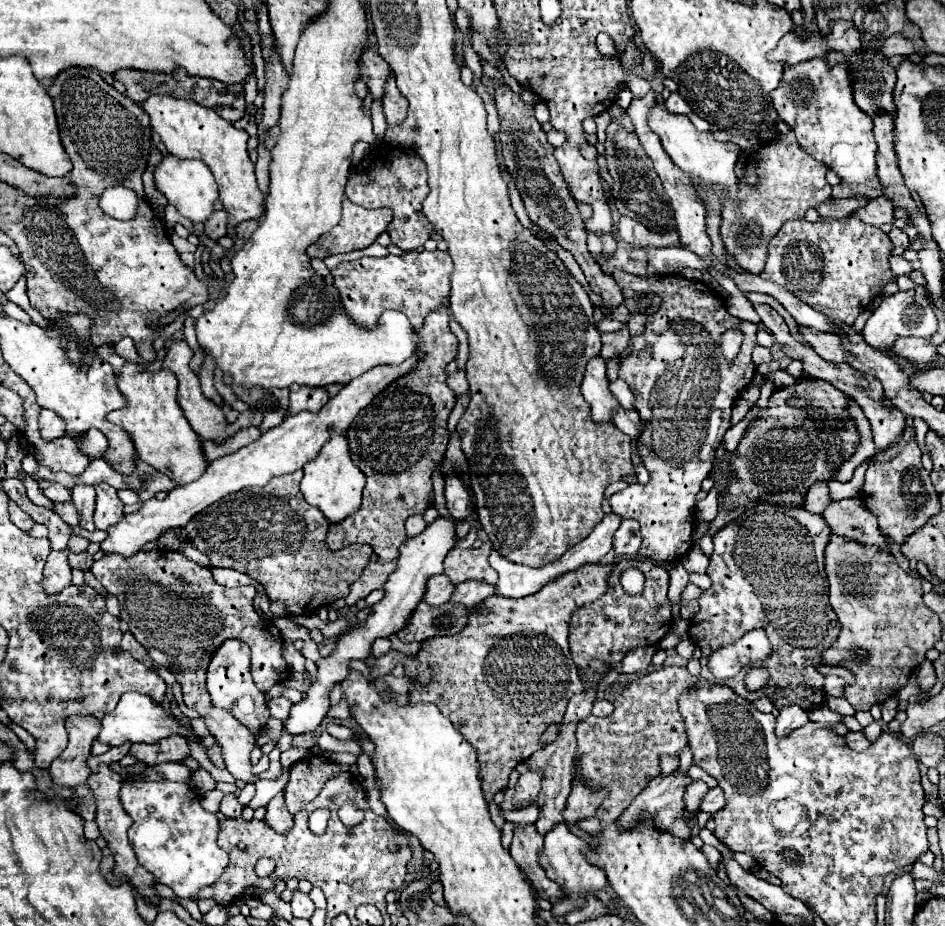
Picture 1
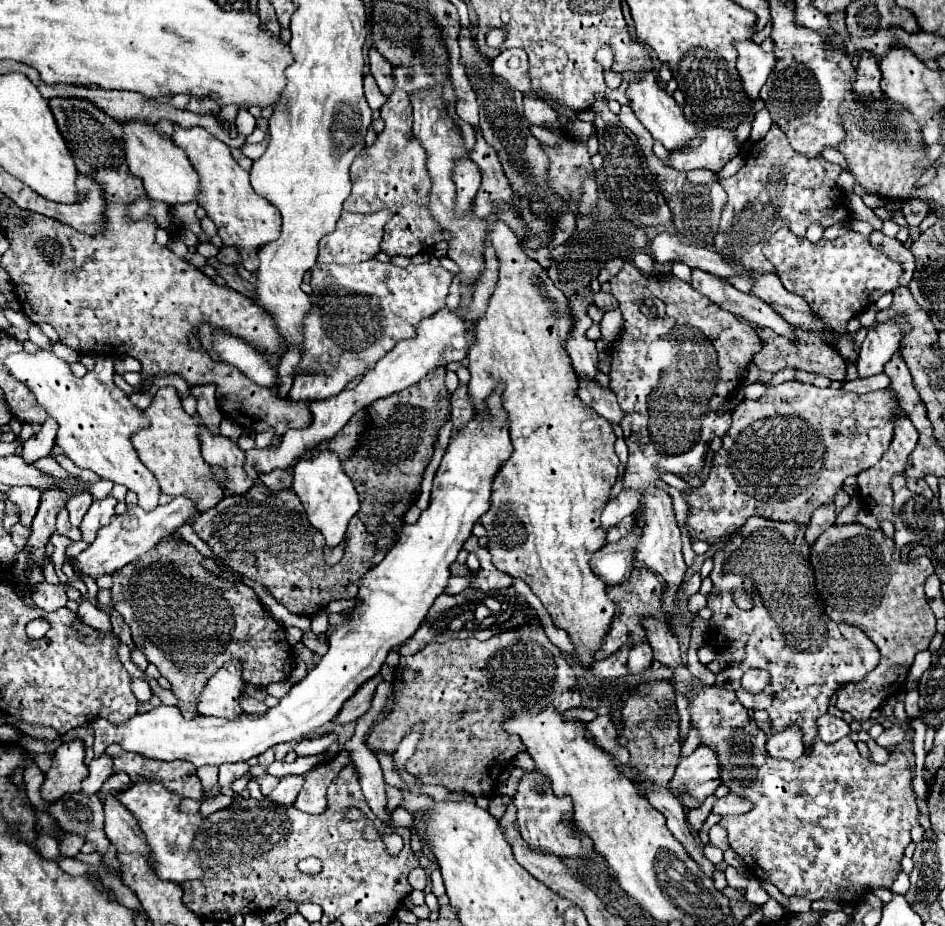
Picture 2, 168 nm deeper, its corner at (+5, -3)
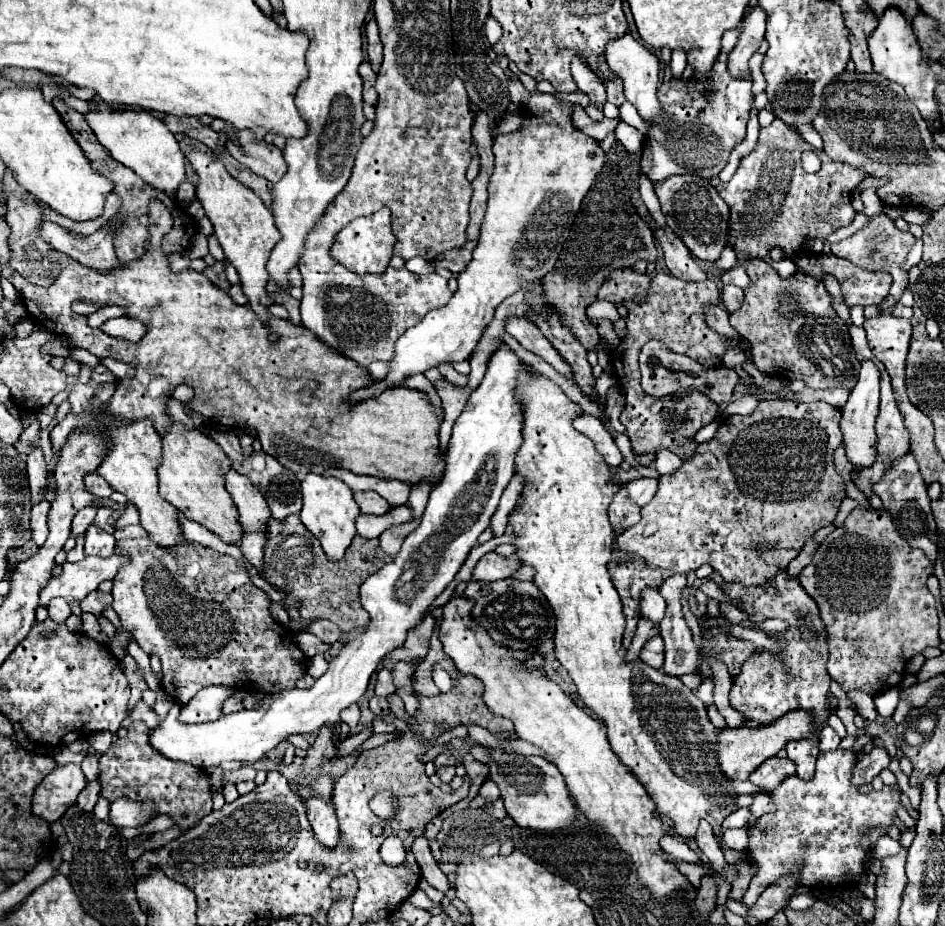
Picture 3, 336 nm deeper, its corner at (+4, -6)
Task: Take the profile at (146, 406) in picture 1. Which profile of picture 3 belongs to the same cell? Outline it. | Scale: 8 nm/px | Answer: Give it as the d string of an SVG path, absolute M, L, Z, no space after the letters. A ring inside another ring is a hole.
M174 423L162 439L162 465L158 467L162 499L174 505L186 519L196 521L218 535L224 543L236 545L244 531L238 521L236 505L224 489L224 469L228 467L232 467L232 463L224 457L220 445L196 429L186 429L184 425Z

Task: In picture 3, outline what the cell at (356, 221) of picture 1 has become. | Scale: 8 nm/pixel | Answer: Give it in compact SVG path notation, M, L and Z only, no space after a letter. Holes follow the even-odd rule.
M380 209L374 215L368 217L358 217L354 221L350 221L338 235L336 241L332 245L332 257L336 261L340 261L342 265L346 265L346 269L350 269L352 273L358 275L366 275L366 273L384 273L390 257L392 257L392 249L394 249L396 237L392 233L392 223L390 223L390 209Z

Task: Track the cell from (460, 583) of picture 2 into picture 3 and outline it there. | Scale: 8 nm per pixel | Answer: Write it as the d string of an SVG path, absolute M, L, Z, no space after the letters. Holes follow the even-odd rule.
M486 553L478 565L472 571L474 581L496 581L514 575L518 567L522 567L524 561L516 561L516 555L502 557L498 553Z

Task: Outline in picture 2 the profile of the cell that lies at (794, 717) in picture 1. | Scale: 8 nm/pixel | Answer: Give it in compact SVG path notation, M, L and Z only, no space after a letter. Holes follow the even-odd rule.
M789 724L785 730L773 732L767 740L767 754L775 758L795 760L803 754L803 748L803 732L799 732L795 724Z

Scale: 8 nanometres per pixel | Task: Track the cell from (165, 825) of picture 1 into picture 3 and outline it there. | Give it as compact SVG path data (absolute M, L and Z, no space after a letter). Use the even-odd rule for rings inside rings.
M116 799L110 803L110 823L114 827L142 827L154 815L152 803L140 803L130 799Z

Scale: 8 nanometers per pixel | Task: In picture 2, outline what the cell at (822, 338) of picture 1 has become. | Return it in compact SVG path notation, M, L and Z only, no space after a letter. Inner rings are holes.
M693 270L693 280L691 286L705 294L711 302L717 306L723 306L723 310L735 314L737 318L747 320L753 326L761 328L771 328L773 332L785 336L785 338L795 338L797 330L791 326L779 312L775 312L767 302L755 298L753 294L739 292L733 288L727 280L707 274L703 270Z

